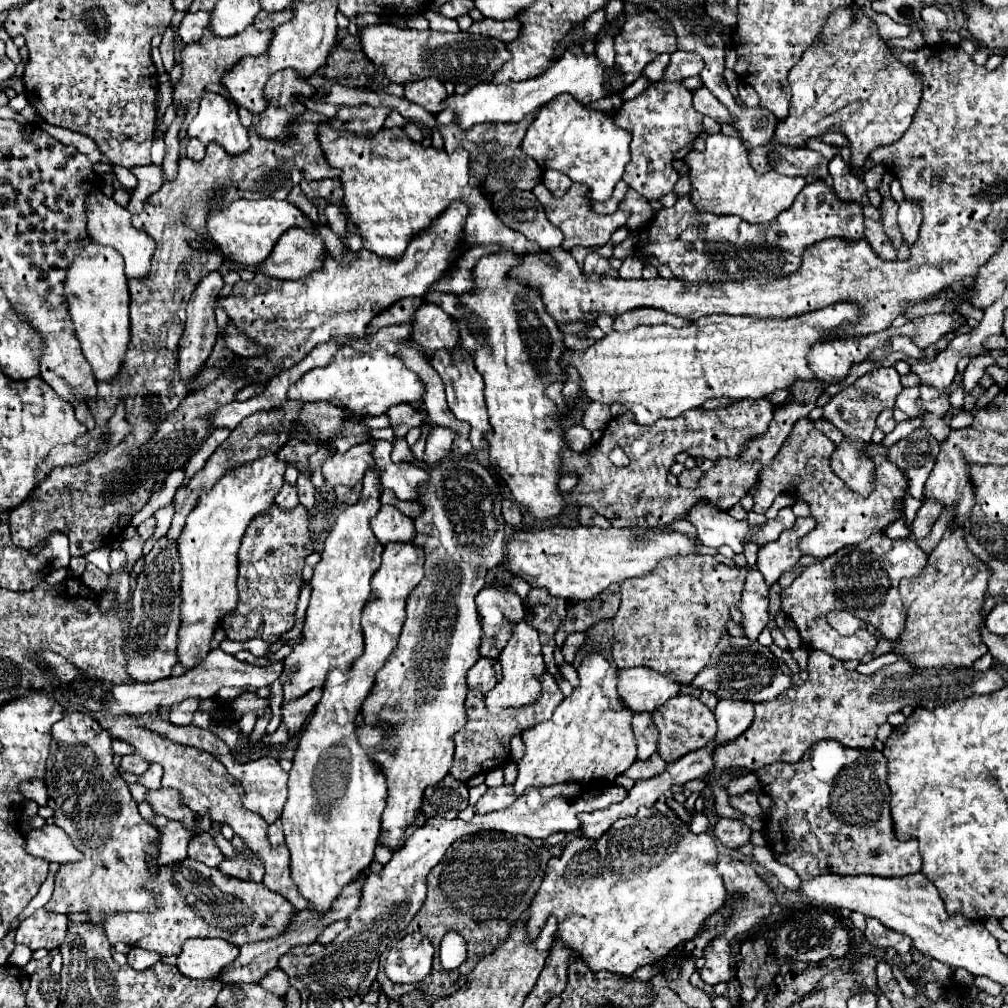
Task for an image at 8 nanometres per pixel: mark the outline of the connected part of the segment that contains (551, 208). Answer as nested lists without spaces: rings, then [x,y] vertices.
[[[543,182],[533,188],[533,194],[535,194],[537,200],[543,204],[549,222],[563,232],[563,236],[565,236],[563,248],[565,248],[565,250],[571,250],[571,248],[575,248],[575,246],[585,246],[585,248],[603,246],[603,244],[609,242],[611,234],[613,234],[617,228],[625,226],[625,222],[627,222],[627,218],[629,218],[629,214],[623,212],[623,210],[617,210],[615,214],[607,214],[607,216],[593,212],[591,200],[589,200],[589,188],[581,186],[579,182],[571,184],[571,188],[567,190],[567,194],[565,194],[563,198],[553,198],[553,194],[549,194],[549,190],[545,190],[545,184],[543,184]]]

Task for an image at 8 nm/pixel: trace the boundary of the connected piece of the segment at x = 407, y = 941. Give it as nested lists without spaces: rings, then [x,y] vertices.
[[[411,932],[403,936],[387,954],[385,974],[391,982],[399,984],[419,984],[431,972],[433,944],[427,936]]]

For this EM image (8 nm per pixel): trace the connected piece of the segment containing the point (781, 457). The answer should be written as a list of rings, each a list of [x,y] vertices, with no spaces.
[[[801,418],[795,422],[791,436],[783,442],[773,462],[761,470],[759,486],[749,490],[749,494],[755,496],[753,510],[759,514],[765,514],[765,510],[773,504],[775,496],[785,492],[783,482],[787,480],[793,484],[791,488],[787,488],[787,492],[809,502],[811,514],[817,520],[817,528],[811,534],[803,536],[803,540],[799,540],[799,550],[805,556],[813,556],[817,562],[825,560],[827,556],[835,554],[847,544],[863,542],[875,530],[885,530],[887,524],[899,518],[899,510],[903,504],[897,504],[897,500],[903,498],[907,492],[907,478],[901,474],[897,466],[885,460],[887,448],[877,444],[869,444],[863,448],[863,452],[869,452],[871,460],[875,462],[877,478],[875,478],[873,492],[869,494],[869,498],[863,498],[859,492],[853,492],[851,488],[847,490],[843,480],[837,474],[833,474],[829,466],[829,460],[835,448],[837,446],[823,432],[819,432],[809,418]]]

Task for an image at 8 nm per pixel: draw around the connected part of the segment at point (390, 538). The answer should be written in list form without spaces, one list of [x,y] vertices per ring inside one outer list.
[[[381,506],[371,522],[371,530],[383,546],[389,542],[411,542],[415,538],[413,520],[403,516],[395,506]]]

